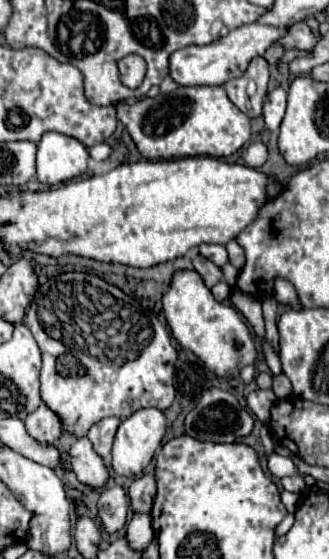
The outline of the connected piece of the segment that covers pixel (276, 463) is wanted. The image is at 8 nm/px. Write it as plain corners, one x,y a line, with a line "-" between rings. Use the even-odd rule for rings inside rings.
272,454
272,456
268,458
268,470
270,470
274,476
278,476
278,478
300,474
298,468
296,468
296,464
294,464
290,458
280,456
280,454

